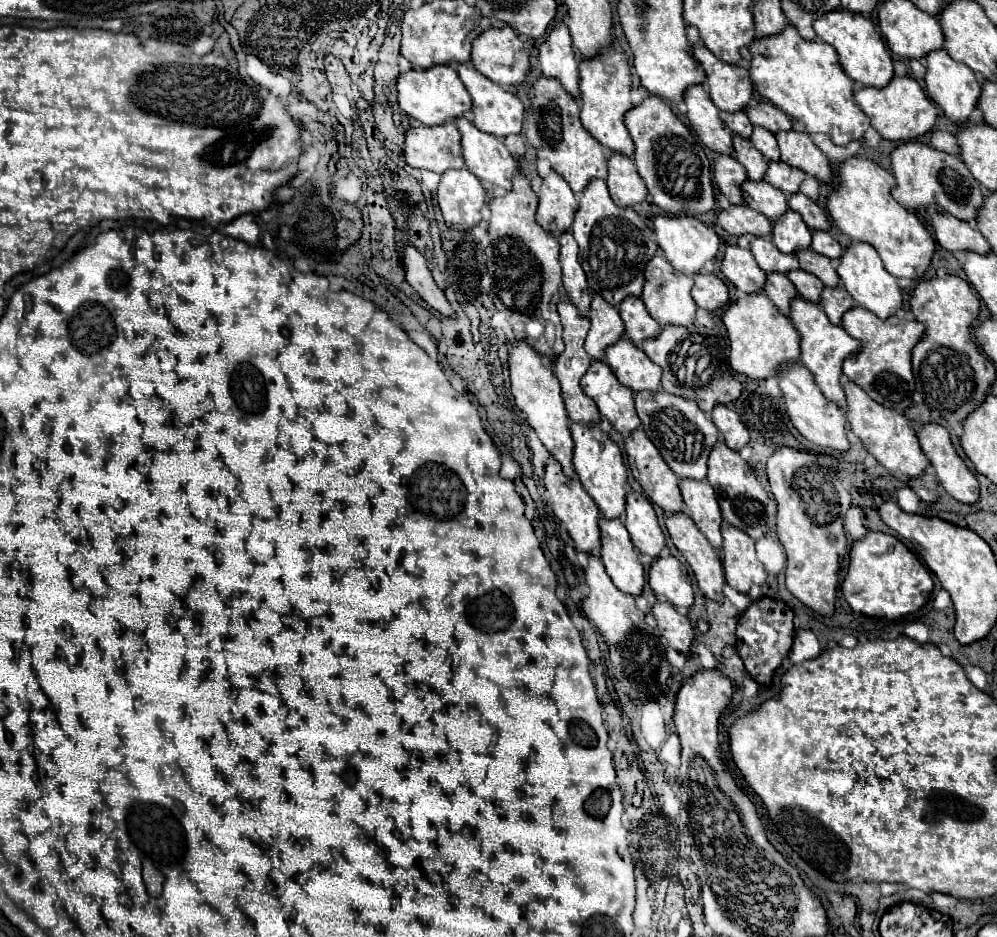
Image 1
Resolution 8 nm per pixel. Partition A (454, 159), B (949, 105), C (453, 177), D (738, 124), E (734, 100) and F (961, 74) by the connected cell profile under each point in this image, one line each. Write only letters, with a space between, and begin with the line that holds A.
A
B F
C
D
E

